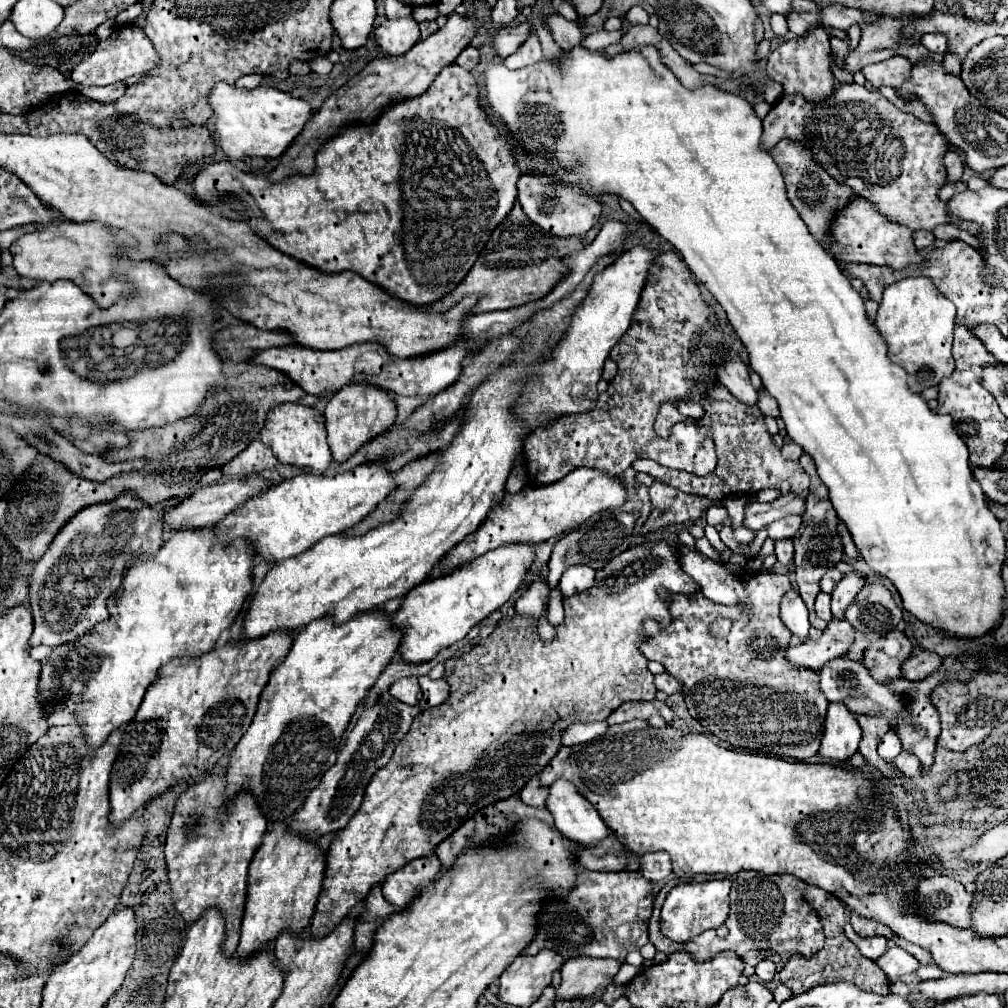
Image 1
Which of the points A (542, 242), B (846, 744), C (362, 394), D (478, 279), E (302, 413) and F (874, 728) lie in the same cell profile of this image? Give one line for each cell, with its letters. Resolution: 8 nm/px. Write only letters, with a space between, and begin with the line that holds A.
A D
B
C
E
F

